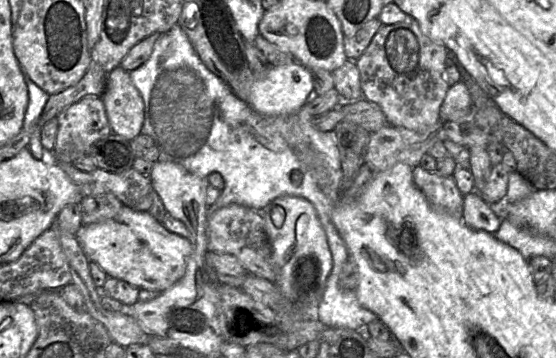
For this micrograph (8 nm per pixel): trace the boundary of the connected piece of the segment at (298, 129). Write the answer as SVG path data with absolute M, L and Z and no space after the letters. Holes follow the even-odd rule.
M175 24L167 33L160 36L149 59L135 71L130 72L130 78L144 102L144 122L140 133L153 139L159 153L158 161L182 166L189 173L204 180L204 187L209 186L206 181L209 174L218 173L222 176L225 186L216 202L206 206L206 218L214 211L231 204L262 210L280 196L293 195L306 199L316 211L332 255L332 269L319 304L318 319L326 327L353 330L378 319L375 313L358 302L355 291L344 290L339 285L339 276L349 253L332 220L332 210L340 197L340 182L343 176L335 131L317 130L311 121L312 113L306 105L291 116L265 117L257 114L203 64L179 24ZM306 144L310 145L308 165L304 165L293 152L295 146Z

